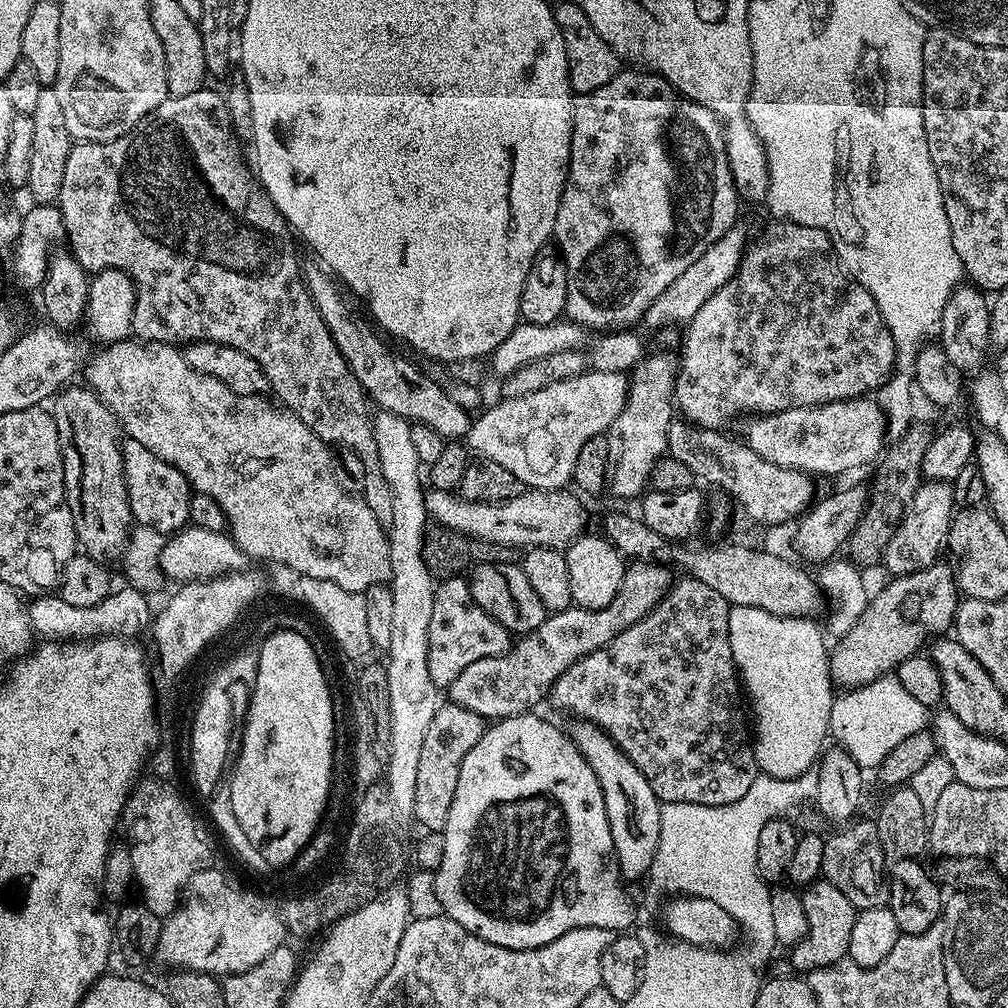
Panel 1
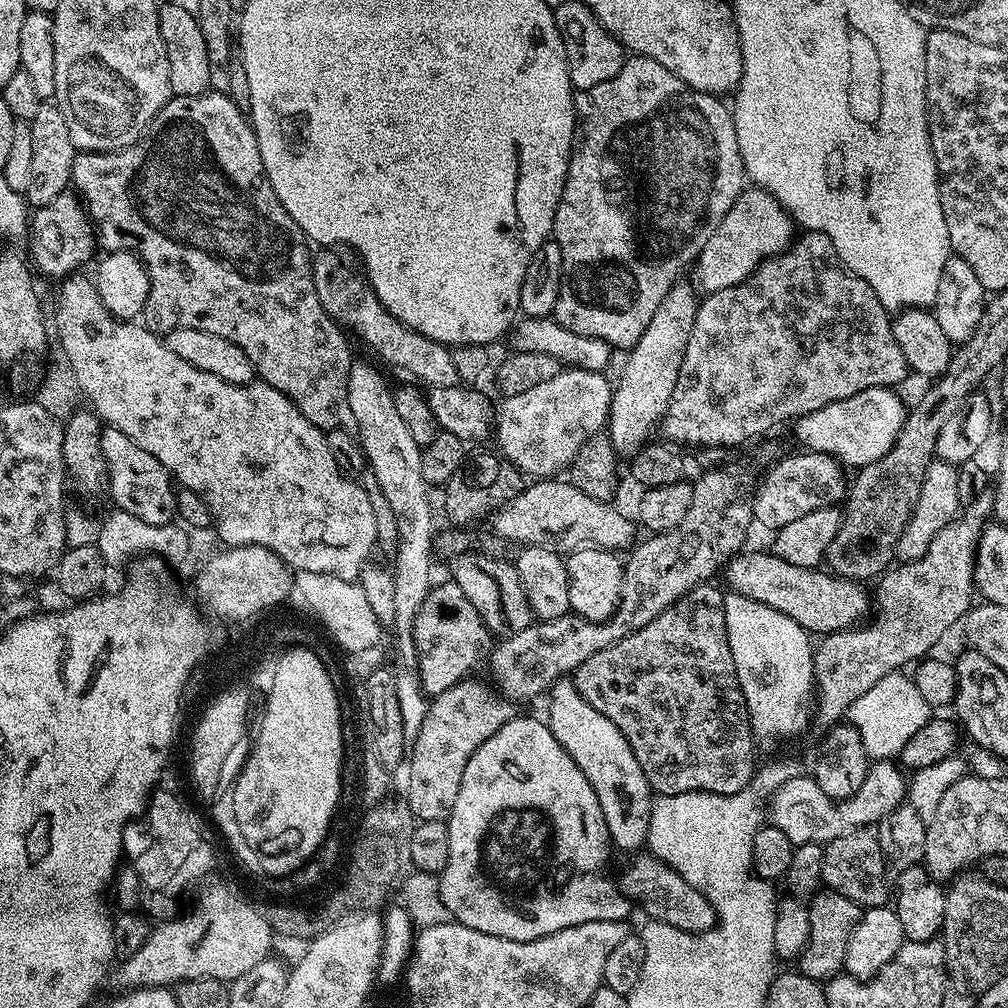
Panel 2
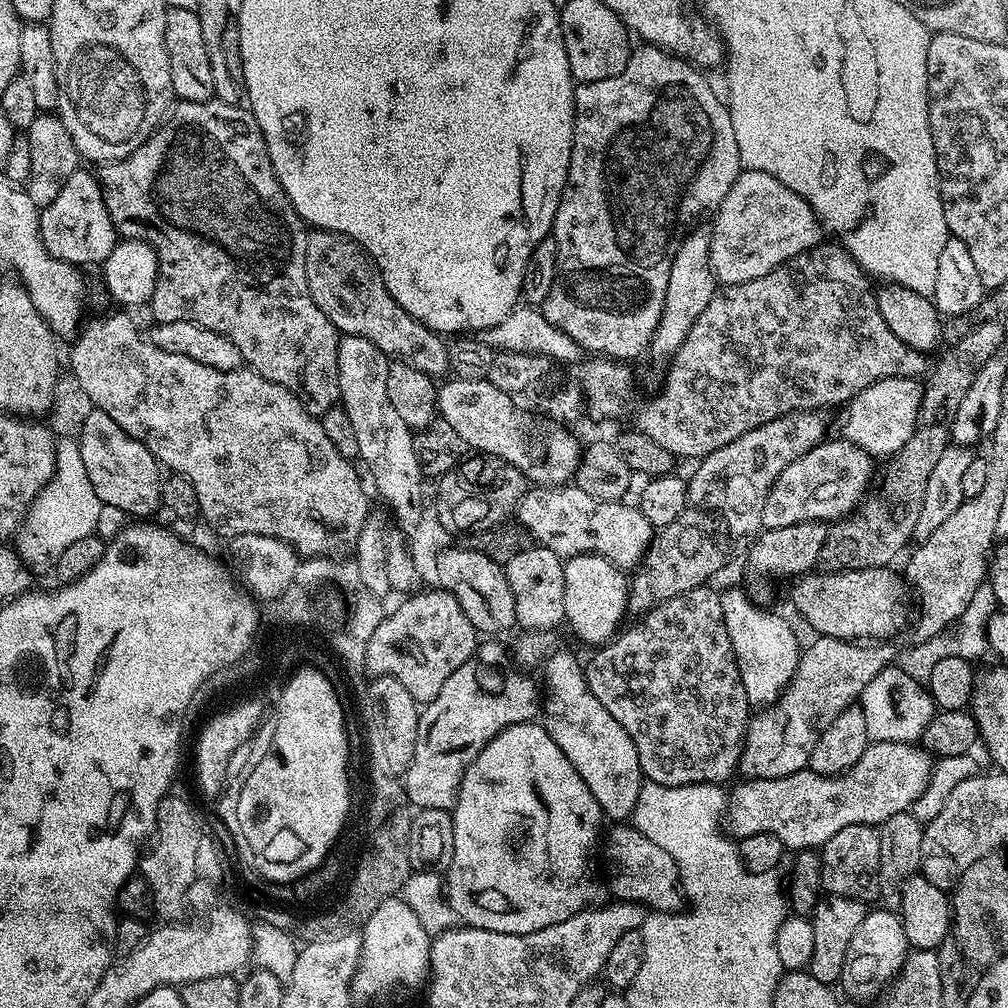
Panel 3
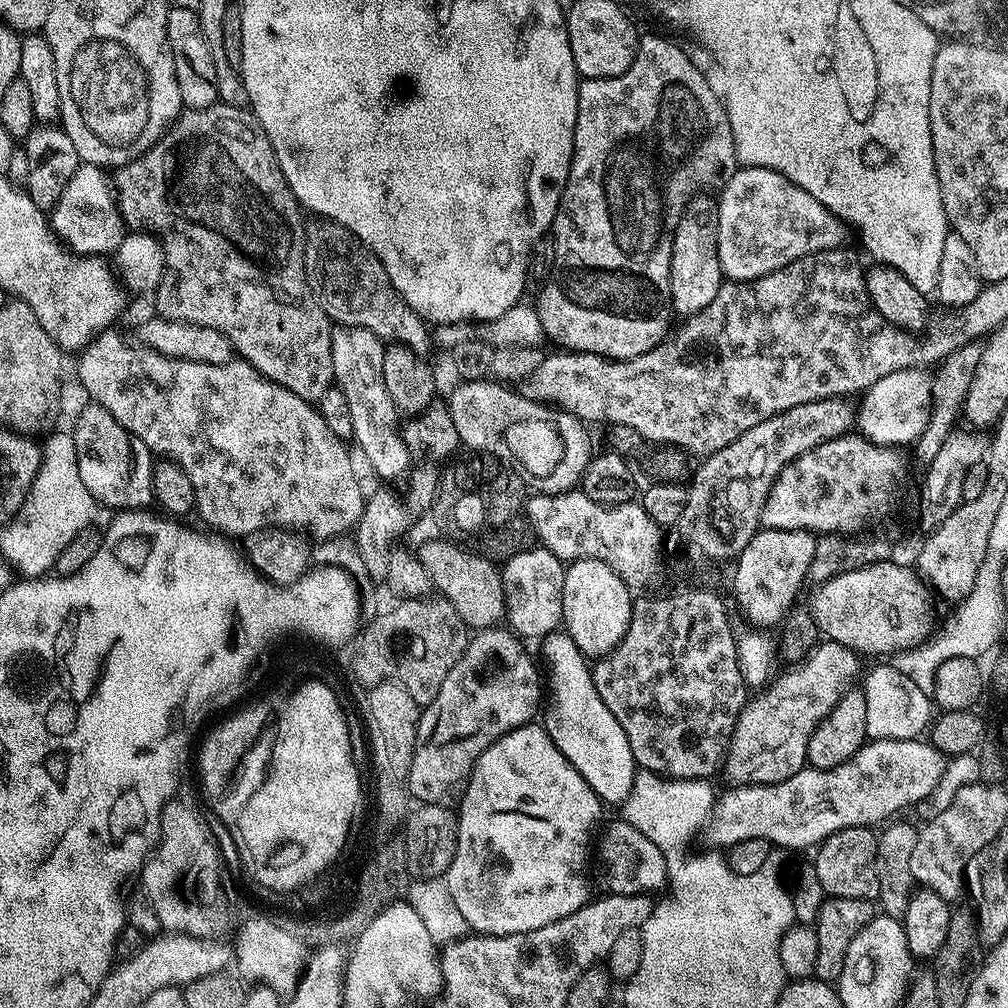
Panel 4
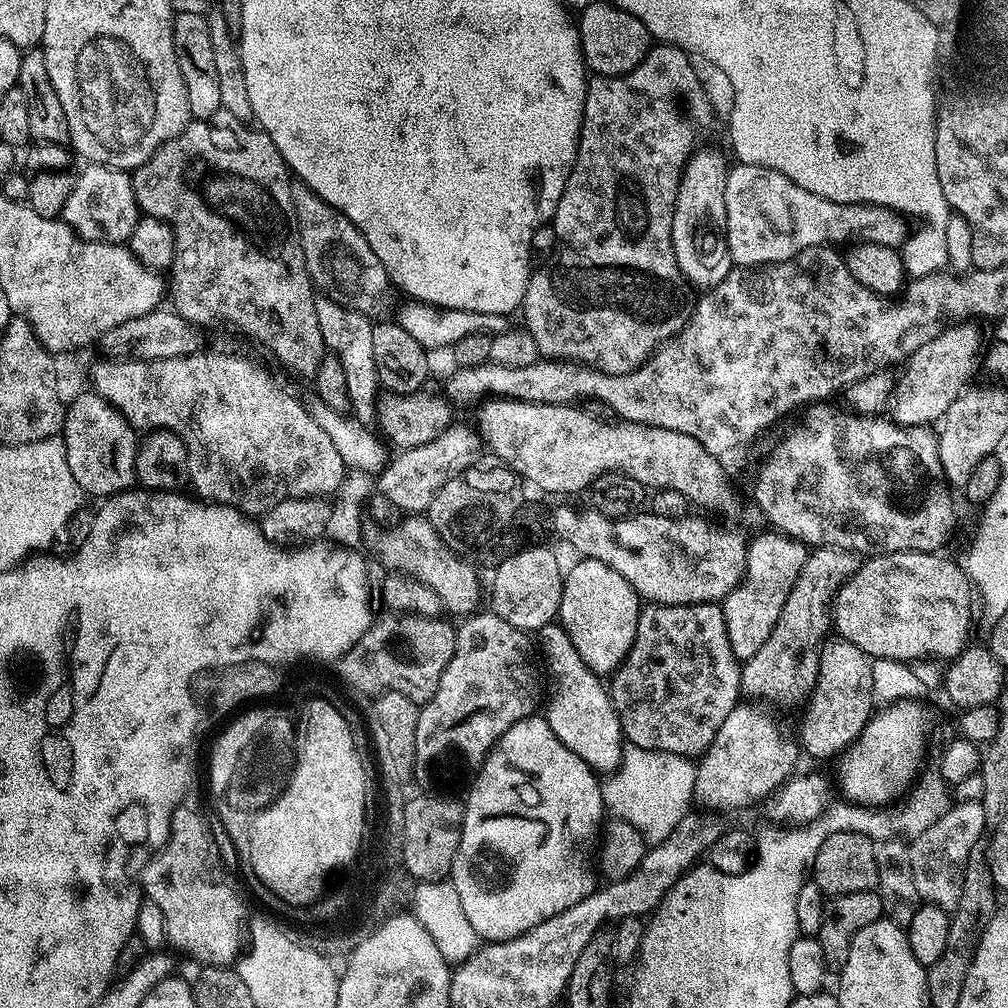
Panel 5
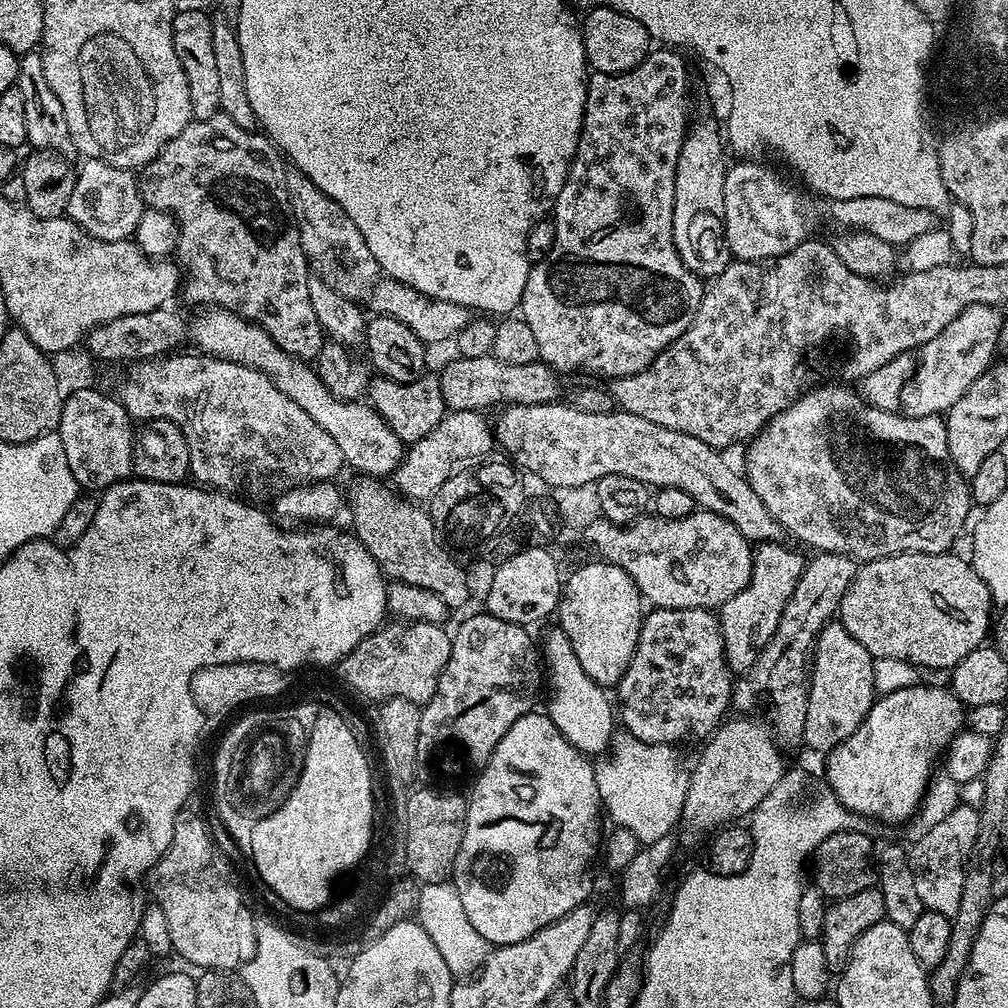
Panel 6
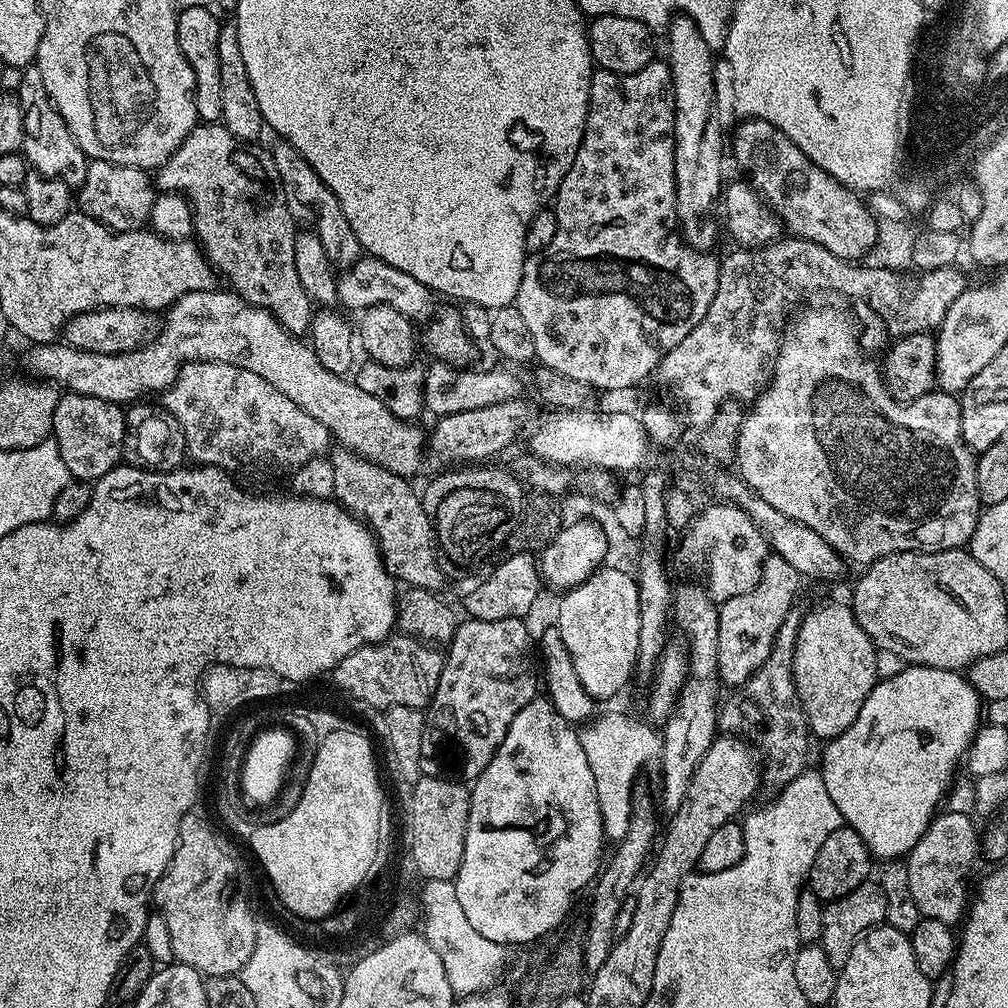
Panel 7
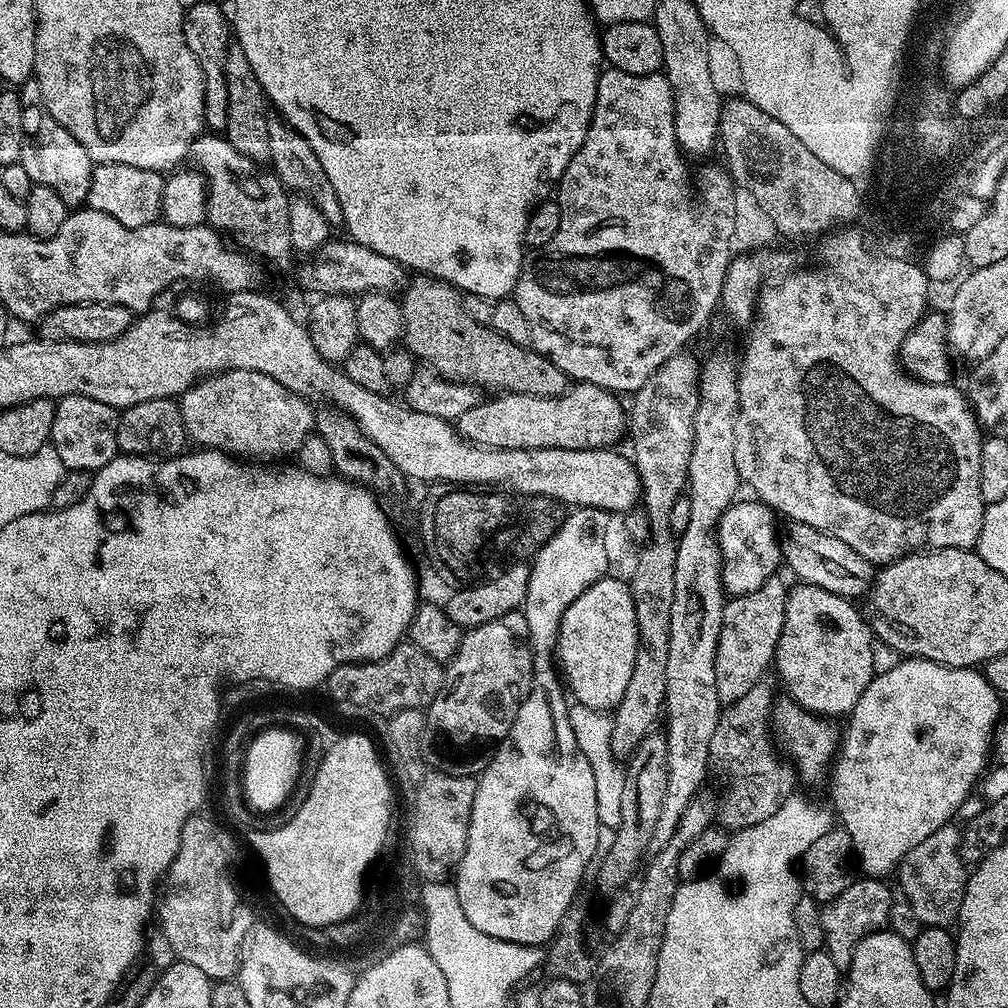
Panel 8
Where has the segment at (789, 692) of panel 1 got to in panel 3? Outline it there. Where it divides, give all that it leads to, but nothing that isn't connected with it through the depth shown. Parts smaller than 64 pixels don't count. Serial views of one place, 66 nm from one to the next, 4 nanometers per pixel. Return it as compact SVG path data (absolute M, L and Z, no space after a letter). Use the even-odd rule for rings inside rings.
M740 588L723 589L720 592L722 614L726 618L726 630L732 639L732 650L738 674L744 683L744 694L749 705L771 706L780 693L792 683L796 668L800 665L802 645L794 638L791 623L757 604L751 595Z

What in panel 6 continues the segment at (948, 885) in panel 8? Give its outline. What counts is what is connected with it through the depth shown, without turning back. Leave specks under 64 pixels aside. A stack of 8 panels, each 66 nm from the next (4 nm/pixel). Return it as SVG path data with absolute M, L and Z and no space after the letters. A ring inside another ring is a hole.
M961 806L944 821L938 822L938 826L930 830L930 834L922 834L922 838L911 845L908 853L910 870L914 870L914 886L927 911L946 914L950 918L958 914L968 855L978 837L979 820L980 814L975 807Z

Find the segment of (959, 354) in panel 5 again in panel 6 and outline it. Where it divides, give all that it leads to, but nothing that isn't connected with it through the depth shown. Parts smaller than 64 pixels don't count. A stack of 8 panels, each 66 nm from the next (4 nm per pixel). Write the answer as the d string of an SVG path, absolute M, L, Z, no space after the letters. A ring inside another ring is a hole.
M972 304L948 323L938 338L930 338L919 349L916 373L904 388L900 408L905 416L937 416L949 408L970 390L970 386L993 363L996 348L1000 344L1001 309L991 304Z

